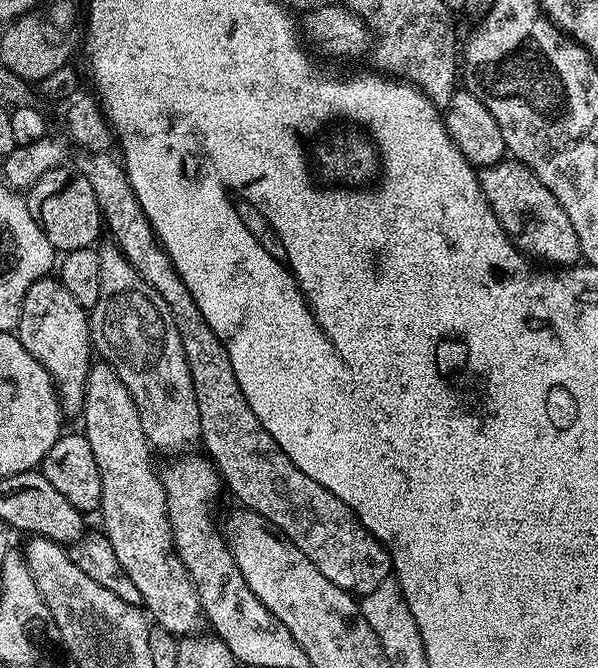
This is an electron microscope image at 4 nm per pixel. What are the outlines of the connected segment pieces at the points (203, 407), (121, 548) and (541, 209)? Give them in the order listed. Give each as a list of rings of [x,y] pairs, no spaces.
[[[84,152],[81,155],[78,172],[86,178],[86,182],[90,182],[90,186],[94,186],[94,198],[98,198],[100,214],[106,221],[107,233],[109,230],[113,236],[111,239],[124,253],[125,258],[132,263],[134,270],[138,270],[142,278],[150,282],[150,286],[154,286],[154,290],[158,290],[162,298],[166,298],[166,306],[170,306],[174,314],[174,322],[178,326],[178,334],[186,350],[186,362],[190,366],[190,377],[193,379],[194,392],[197,395],[198,411],[201,415],[200,439],[202,447],[205,448],[203,451],[216,465],[227,491],[229,488],[240,499],[237,501],[243,507],[265,516],[269,525],[275,526],[287,536],[290,542],[294,542],[294,546],[298,546],[298,550],[302,550],[302,554],[306,554],[306,558],[310,558],[310,562],[314,562],[314,566],[318,566],[318,570],[322,570],[322,574],[326,574],[326,578],[334,582],[334,586],[360,598],[370,594],[376,586],[393,575],[392,559],[388,556],[388,551],[365,530],[360,519],[350,510],[350,506],[346,506],[346,502],[342,502],[342,498],[330,494],[326,486],[302,474],[302,470],[298,470],[298,466],[294,466],[294,462],[286,458],[278,442],[274,442],[274,438],[266,434],[258,418],[254,418],[254,410],[250,410],[238,386],[238,378],[234,378],[234,366],[230,366],[230,358],[222,342],[214,334],[214,330],[206,326],[206,318],[202,318],[202,310],[198,310],[190,290],[180,281],[172,259],[164,253],[160,241],[156,239],[156,231],[150,226],[142,206],[138,204],[138,198],[130,186],[128,176],[124,173],[123,163],[115,155],[113,156],[108,152]]]
[[[93,363],[88,372],[82,419],[84,419],[82,434],[90,442],[90,450],[94,450],[94,462],[98,462],[98,474],[102,474],[102,498],[98,516],[104,519],[102,531],[108,537],[110,546],[114,546],[114,554],[122,570],[128,575],[130,582],[138,586],[138,594],[142,594],[142,605],[155,623],[170,630],[177,638],[199,633],[200,620],[202,624],[200,599],[186,566],[178,558],[176,548],[172,544],[166,490],[163,482],[160,481],[158,468],[152,465],[154,452],[146,434],[143,433],[139,408],[129,390],[122,384],[122,379],[118,378],[116,371],[106,363]]]
[[[505,158],[496,164],[479,169],[482,194],[486,194],[486,202],[494,210],[500,225],[512,239],[513,244],[529,257],[541,256],[541,261],[552,266],[572,266],[581,259],[578,234],[574,234],[574,226],[570,218],[566,218],[566,210],[550,194],[546,186],[522,161]]]

